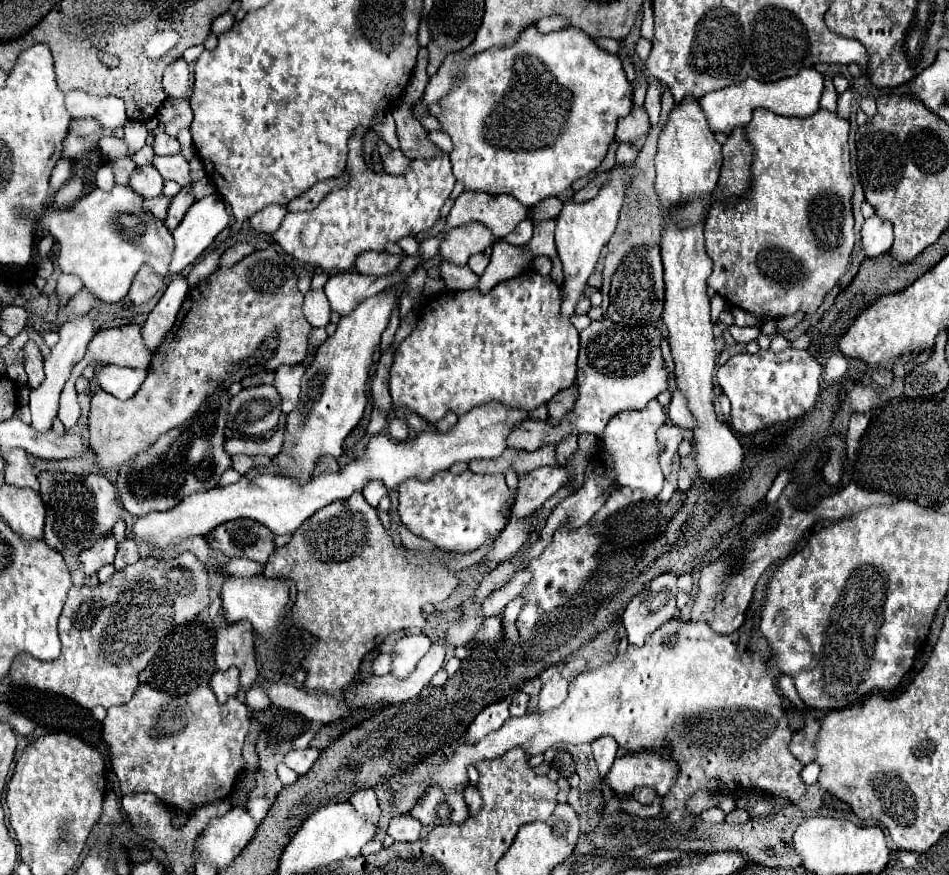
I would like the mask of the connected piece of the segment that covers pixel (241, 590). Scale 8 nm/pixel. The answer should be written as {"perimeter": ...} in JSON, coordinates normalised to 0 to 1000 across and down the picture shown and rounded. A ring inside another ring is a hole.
{"perimeter":[[[268,657],[268,659],[238,659],[232,682],[234,682],[234,694],[236,694],[236,705],[238,710],[253,710],[261,707],[268,717],[270,723],[280,728],[287,735],[293,735],[293,714],[295,714],[295,701],[303,689],[306,671],[297,662],[280,662],[278,657]]]}

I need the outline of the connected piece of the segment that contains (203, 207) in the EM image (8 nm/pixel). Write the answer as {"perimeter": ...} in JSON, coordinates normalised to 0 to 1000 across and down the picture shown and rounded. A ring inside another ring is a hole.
{"perimeter":[[[223,221],[223,223],[207,230],[207,232],[198,239],[194,253],[192,253],[192,255],[183,262],[183,266],[181,266],[181,269],[183,269],[183,289],[181,289],[181,301],[179,301],[177,314],[185,314],[185,312],[190,312],[194,305],[202,303],[202,301],[215,289],[215,285],[226,275],[226,271],[228,271],[236,259],[240,259],[240,253],[242,253],[242,248],[240,248],[238,234],[236,234],[236,230],[234,230],[234,225],[232,225],[230,221]]]}

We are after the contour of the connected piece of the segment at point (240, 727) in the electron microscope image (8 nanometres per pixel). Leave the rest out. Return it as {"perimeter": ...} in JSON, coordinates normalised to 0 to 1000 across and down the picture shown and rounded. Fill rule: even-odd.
{"perimeter":[[[150,781],[139,801],[126,808],[116,808],[107,824],[107,840],[116,856],[118,879],[126,893],[129,906],[162,906],[171,918],[202,929],[219,918],[230,918],[240,911],[257,879],[255,851],[263,833],[263,815],[251,799],[230,806],[221,785],[209,785],[200,794],[175,794]]]}

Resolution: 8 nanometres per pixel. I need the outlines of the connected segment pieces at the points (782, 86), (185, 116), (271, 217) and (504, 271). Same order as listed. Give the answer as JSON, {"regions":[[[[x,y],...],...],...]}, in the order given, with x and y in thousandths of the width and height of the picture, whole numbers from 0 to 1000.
{"regions":[[[[856,77],[843,79],[837,88],[822,90],[818,95],[801,95],[797,90],[786,90],[784,95],[763,99],[763,104],[746,106],[738,113],[738,122],[744,131],[744,138],[748,143],[750,152],[765,152],[769,154],[773,147],[788,143],[790,129],[799,122],[809,125],[820,131],[832,131],[832,134],[854,134],[864,125],[864,113],[868,106],[868,86],[862,83]]],[[[181,113],[181,118],[185,122],[188,134],[183,134],[179,141],[175,141],[175,152],[181,154],[181,157],[185,157],[190,147],[200,145],[200,141],[202,141],[202,127],[200,127],[200,120],[194,113]]],[[[282,234],[278,237],[274,243],[266,246],[263,257],[268,264],[278,266],[278,269],[287,269],[293,264],[293,259],[297,257],[299,246],[303,243],[303,239],[299,234]]],[[[527,273],[527,275],[521,278],[516,301],[514,301],[510,314],[504,319],[499,330],[506,337],[512,337],[525,323],[542,319],[550,310],[558,307],[561,298],[563,298],[563,294],[552,282],[544,282],[544,280],[537,280],[531,273]]]]}

